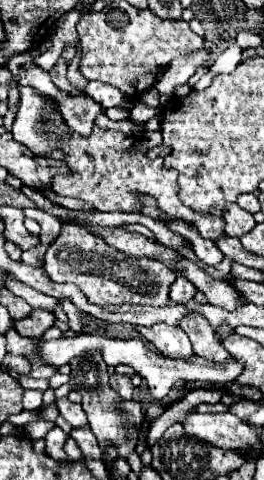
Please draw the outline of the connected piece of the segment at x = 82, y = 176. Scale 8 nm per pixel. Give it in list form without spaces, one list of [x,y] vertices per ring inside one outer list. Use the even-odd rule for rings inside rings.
[[[93,126],[91,136],[83,138],[77,132],[69,130],[69,138],[63,140],[61,150],[67,154],[65,162],[73,170],[73,174],[53,178],[53,192],[55,194],[85,200],[87,204],[91,204],[95,210],[101,210],[101,212],[115,212],[115,210],[139,212],[141,204],[133,198],[133,194],[143,192],[143,194],[151,194],[157,200],[159,208],[167,216],[191,222],[203,238],[217,242],[217,238],[221,238],[225,234],[223,218],[215,218],[211,214],[199,214],[199,212],[187,208],[179,200],[179,196],[177,196],[177,190],[179,190],[177,170],[165,168],[161,158],[147,160],[145,158],[147,148],[141,144],[139,136],[125,136],[123,132]]]

